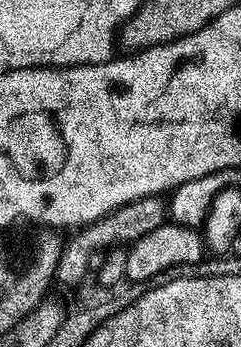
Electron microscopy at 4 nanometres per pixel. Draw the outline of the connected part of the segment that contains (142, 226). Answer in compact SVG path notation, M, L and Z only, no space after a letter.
M148 196L138 202L128 202L124 206L120 206L109 216L96 219L90 224L85 224L69 242L65 242L61 250L58 269L56 270L56 279L72 285L83 279L88 271L88 261L86 257L94 252L102 249L107 250L115 245L126 245L138 237L145 236L151 230L161 226L168 219L168 205L161 196Z

